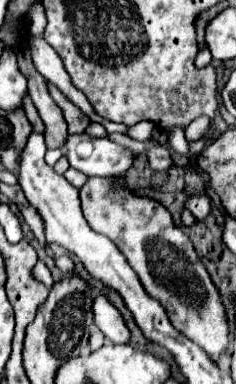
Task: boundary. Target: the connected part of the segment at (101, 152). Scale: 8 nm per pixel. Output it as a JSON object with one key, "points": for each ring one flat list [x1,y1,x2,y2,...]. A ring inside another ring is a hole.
{"points":[[69,134,65,152,71,168,87,176,115,176,125,174,133,166,129,150,117,150,109,138,95,138,89,134]]}

